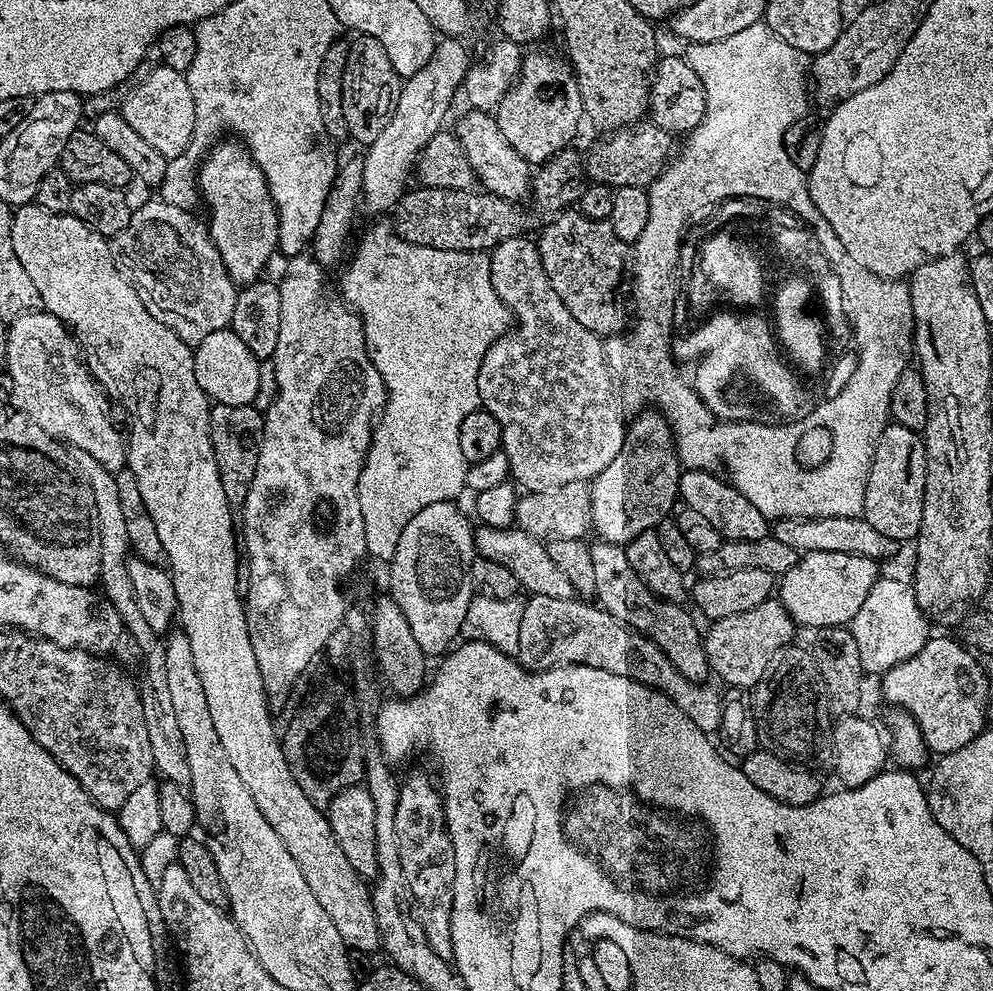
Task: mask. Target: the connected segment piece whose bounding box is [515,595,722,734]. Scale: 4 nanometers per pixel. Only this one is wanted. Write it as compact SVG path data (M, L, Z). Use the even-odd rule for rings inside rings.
M529 595L524 600L522 627L518 633L516 659L529 672L545 672L551 668L561 668L567 664L594 666L596 670L606 670L619 676L631 676L633 681L655 686L672 703L678 706L698 726L698 730L709 734L719 733L722 722L722 696L711 688L711 683L691 680L682 675L670 662L670 658L660 656L656 665L648 660L644 664L636 653L633 633L619 624L613 616L592 602L580 598L563 600Z

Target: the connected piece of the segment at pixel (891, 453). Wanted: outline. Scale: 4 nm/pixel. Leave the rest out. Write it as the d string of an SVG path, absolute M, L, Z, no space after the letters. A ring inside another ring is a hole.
M892 422L878 438L866 482L863 518L879 534L899 542L915 541L924 517L924 491L928 477L928 455L923 435Z

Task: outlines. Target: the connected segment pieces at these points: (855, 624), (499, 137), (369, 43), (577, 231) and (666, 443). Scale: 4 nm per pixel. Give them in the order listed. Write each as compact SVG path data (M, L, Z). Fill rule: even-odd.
M877 579L876 585L862 602L862 610L851 622L854 640L858 642L860 667L865 673L889 672L894 666L906 662L922 650L924 643L930 639L925 613L916 605L916 594L907 583L900 580Z
M468 110L468 113L454 125L454 131L470 162L472 175L483 191L493 192L495 195L500 195L513 202L523 202L522 200L530 196L534 177L530 166L521 158L518 150L514 150L514 146L510 146L510 142L506 142L502 130L498 130L495 115Z
M357 35L355 39L348 44L346 70L339 77L340 101L349 137L361 146L369 146L390 126L391 116L398 106L402 77L394 70L394 62L390 62L390 54L386 54L386 46L382 46L378 38Z
M579 210L557 211L551 218L553 220L541 230L540 240L535 241L542 266L550 278L550 286L572 311L574 318L586 326L586 330L595 332L601 338L615 333L616 291L620 288L620 279L626 276L626 244L618 238L608 220L591 220Z
M653 410L641 420L631 421L627 442L622 446L618 458L597 472L590 484L592 498L592 528L599 539L606 544L627 546L631 540L644 532L651 532L662 521L669 519L674 502L680 495L680 474L682 465L674 447L674 432L659 411Z

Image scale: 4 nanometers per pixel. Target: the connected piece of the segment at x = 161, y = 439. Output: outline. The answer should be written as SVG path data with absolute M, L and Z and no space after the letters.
M34 202L21 204L15 209L12 218L12 241L14 242L14 254L18 254L18 262L22 262L22 270L26 270L26 274L30 274L30 282L34 282L34 290L38 290L43 311L52 316L57 316L65 328L71 331L82 349L82 356L87 363L88 371L92 373L92 379L113 401L116 399L132 415L132 420L136 423L132 428L132 440L130 436L126 444L126 467L132 471L134 478L138 478L138 491L142 493L142 502L146 502L146 510L150 514L150 518L154 518L154 526L158 529L158 538L162 538L162 546L168 555L167 567L170 569L179 607L178 624L180 622L179 627L186 634L186 638L190 638L190 654L194 654L194 670L202 682L202 690L206 690L206 706L210 706L210 718L214 721L214 730L218 730L218 738L222 738L222 747L226 749L230 763L234 765L234 770L238 770L238 778L242 778L242 782L246 782L246 790L250 790L254 802L258 802L258 810L262 810L262 818L266 818L266 822L270 822L270 826L274 826L274 834L278 834L278 838L282 838L286 850L290 850L294 862L298 862L298 870L302 870L302 878L306 878L310 890L314 890L314 898L318 898L318 902L322 902L322 910L326 910L326 914L330 914L330 922L334 922L334 926L338 926L338 934L344 940L345 945L352 950L357 948L360 952L377 951L380 948L380 935L378 934L378 922L374 918L374 906L372 905L372 893L369 885L363 876L356 873L354 866L350 866L346 854L342 854L342 846L338 846L338 842L334 838L334 830L330 826L325 809L314 803L302 790L302 786L298 786L298 782L284 757L285 745L280 745L280 740L276 737L276 728L272 725L272 716L268 713L267 706L264 705L266 693L264 683L260 678L258 664L254 658L254 650L250 646L246 604L242 599L241 589L240 592L236 589L238 536L237 533L236 536L232 533L233 509L222 490L222 482L216 465L216 455L212 449L212 435L208 425L210 399L198 386L198 380L195 378L193 349L181 336L174 334L174 330L170 330L162 322L158 322L152 317L150 310L146 310L142 298L138 298L134 286L121 272L109 241L105 237L99 236L90 226L82 223L78 217L71 214L47 212L45 208Z

